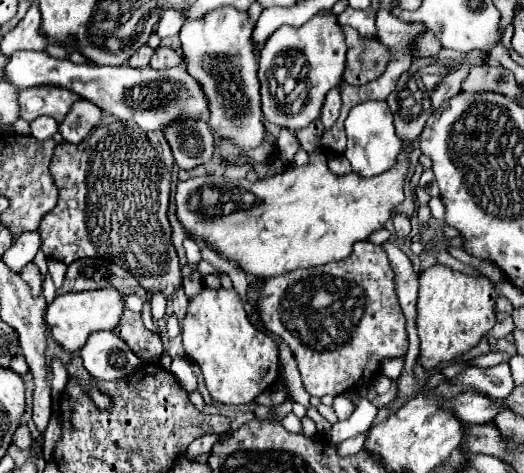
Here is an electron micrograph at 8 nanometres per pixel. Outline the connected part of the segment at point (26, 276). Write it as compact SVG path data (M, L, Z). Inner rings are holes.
M26 264L26 268L22 268L20 272L20 278L30 286L32 290L32 296L38 296L42 292L42 280L40 280L40 272L36 268L36 264Z

